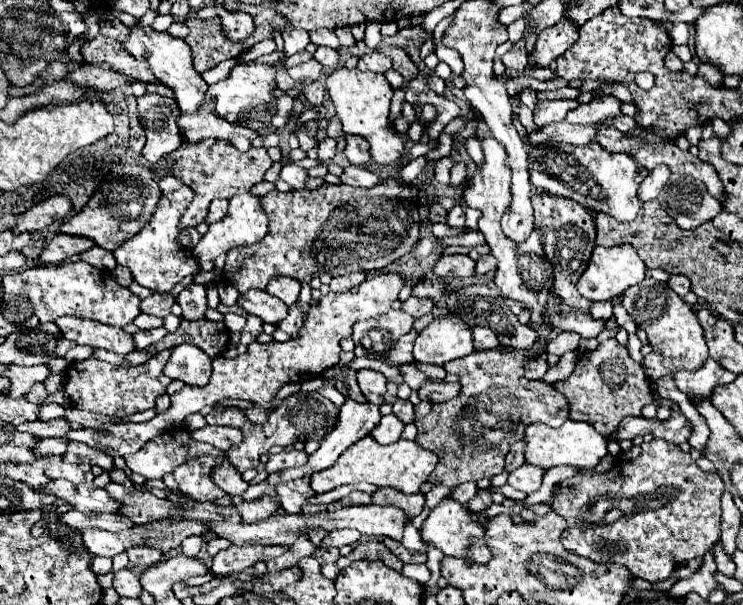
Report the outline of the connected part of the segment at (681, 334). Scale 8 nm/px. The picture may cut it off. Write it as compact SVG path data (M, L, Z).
M647 276L641 284L625 290L621 304L635 324L647 332L649 344L653 346L653 352L645 356L643 362L643 368L651 380L675 374L679 370L697 370L703 366L705 358L709 358L703 328L695 316L695 310L685 304L685 300L679 298L665 282L657 282L655 278Z

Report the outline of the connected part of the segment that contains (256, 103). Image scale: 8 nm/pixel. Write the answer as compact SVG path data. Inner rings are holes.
M237 64L231 70L231 76L227 80L219 80L215 84L211 84L207 88L207 96L205 96L205 104L213 102L213 112L215 116L243 126L243 128L251 128L255 132L265 132L271 126L271 116L275 114L275 100L271 96L271 92L275 90L275 72L277 68L273 66L265 66L265 64Z

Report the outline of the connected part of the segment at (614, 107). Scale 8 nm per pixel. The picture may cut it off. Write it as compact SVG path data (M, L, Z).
M597 96L591 102L579 104L575 110L569 110L565 120L569 124L583 124L583 126L597 124L603 118L619 116L621 114L619 106L621 106L621 102L617 98L613 98L613 96Z

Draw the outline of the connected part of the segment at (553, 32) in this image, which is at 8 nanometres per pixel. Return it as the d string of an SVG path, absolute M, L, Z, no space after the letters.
M561 20L555 26L541 30L533 52L529 54L529 64L537 68L551 66L557 60L557 56L561 56L567 48L571 48L575 40L577 28L567 20Z

